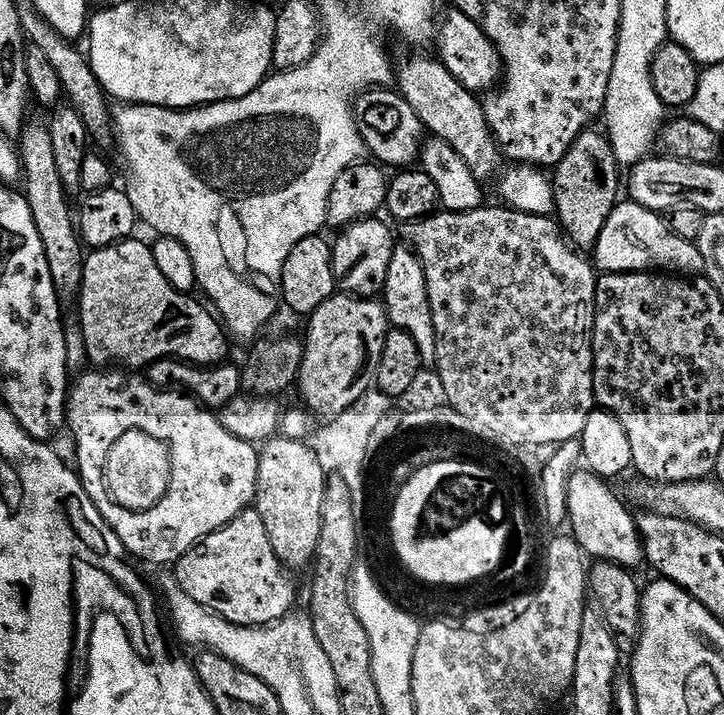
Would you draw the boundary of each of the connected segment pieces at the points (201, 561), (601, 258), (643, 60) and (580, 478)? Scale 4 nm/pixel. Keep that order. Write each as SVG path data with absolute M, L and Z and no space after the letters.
M255 510L240 512L229 524L222 526L217 532L211 532L205 540L195 544L180 563L175 565L174 575L182 590L190 594L194 602L217 612L231 624L241 624L243 628L258 628L276 623L293 611L292 603L296 600L292 580L288 577L291 575L281 564L278 554L274 554L270 534L266 534L266 526L262 526L262 518Z
M631 202L617 203L610 218L606 218L606 226L602 226L594 255L595 267L604 274L657 272L675 274L680 278L696 278L704 271L699 243L678 238L678 234L670 230L667 219L661 213L651 212L646 206Z
M616 42L614 65L610 72L610 81L604 99L604 130L611 148L614 150L616 163L624 168L631 168L647 156L655 147L658 133L665 121L666 107L656 94L651 82L650 44L621 44Z
M575 471L568 482L566 524L567 527L572 527L570 535L580 544L581 552L593 561L620 564L629 570L636 570L639 564L645 563L638 522L634 516L632 518L629 505L621 497L620 501L608 484L611 483L590 471Z

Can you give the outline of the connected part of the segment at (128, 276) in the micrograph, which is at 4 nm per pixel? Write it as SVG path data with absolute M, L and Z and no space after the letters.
M136 239L119 240L117 244L87 253L78 291L78 323L88 347L89 361L96 366L119 366L124 370L144 370L161 360L179 360L197 366L221 363L227 357L224 355L230 340L219 319L203 303L191 300L191 295L174 290L174 286L162 278L151 247Z

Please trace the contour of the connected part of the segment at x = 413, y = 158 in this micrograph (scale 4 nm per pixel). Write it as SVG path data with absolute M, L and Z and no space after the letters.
M376 88L361 93L353 101L351 119L359 132L363 147L370 150L375 161L381 165L394 166L393 168L406 168L417 161L426 129L403 96L395 91L384 91L388 90Z

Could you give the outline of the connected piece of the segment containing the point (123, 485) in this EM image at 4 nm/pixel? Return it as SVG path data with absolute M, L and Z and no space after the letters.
M126 431L109 443L107 460L104 463L104 481L108 496L116 504L132 512L152 509L171 487L172 463L168 445L144 431Z

